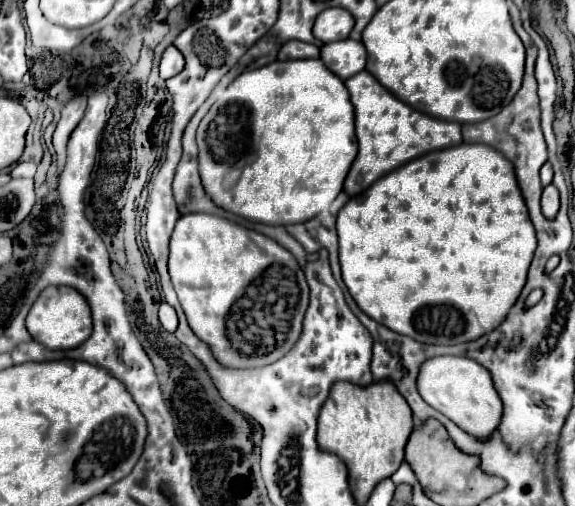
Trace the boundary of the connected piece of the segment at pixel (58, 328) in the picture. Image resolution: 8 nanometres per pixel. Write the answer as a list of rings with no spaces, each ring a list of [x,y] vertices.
[[[66,285],[46,287],[28,311],[26,329],[46,349],[74,349],[82,345],[92,333],[90,307],[86,299],[80,297],[80,293],[72,287],[66,287]]]

